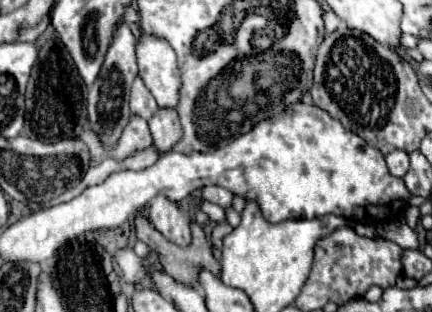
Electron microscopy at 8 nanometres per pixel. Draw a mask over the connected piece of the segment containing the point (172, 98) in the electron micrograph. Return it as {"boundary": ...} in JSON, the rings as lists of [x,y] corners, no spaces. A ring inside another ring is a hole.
{"boundary":[[[150,33],[140,35],[140,39],[136,41],[136,57],[140,75],[146,87],[156,97],[156,103],[160,107],[176,107],[180,71],[170,43]]]}

